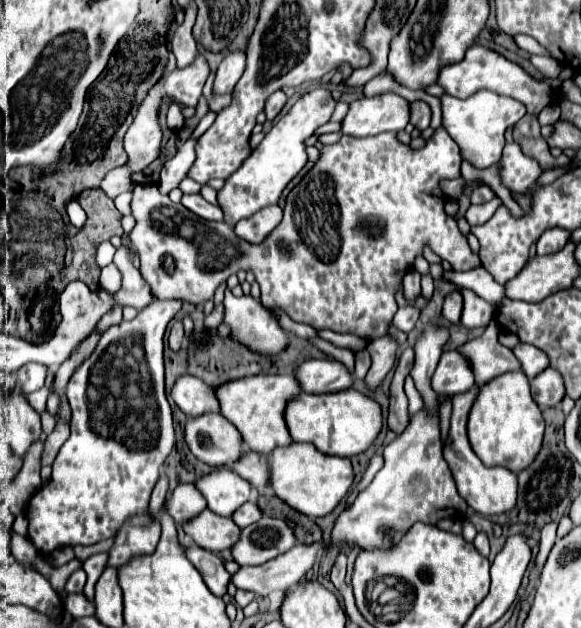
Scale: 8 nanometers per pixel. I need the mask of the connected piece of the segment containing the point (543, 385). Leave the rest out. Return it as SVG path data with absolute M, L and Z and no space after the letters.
M546 368L536 378L530 380L530 390L532 390L534 402L540 408L558 406L562 402L562 396L564 396L562 376L554 368Z

